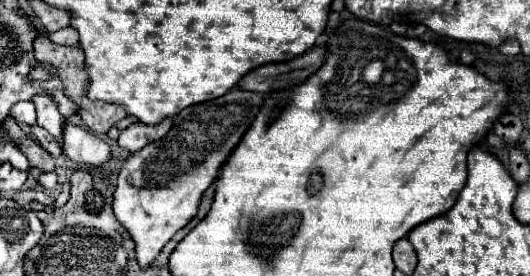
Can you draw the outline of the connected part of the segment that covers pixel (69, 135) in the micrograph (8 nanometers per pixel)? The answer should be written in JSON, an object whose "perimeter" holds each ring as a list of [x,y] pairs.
{"perimeter":[[[67,124],[63,132],[63,152],[79,166],[97,168],[111,160],[111,148],[105,140],[97,138],[81,126]]]}

